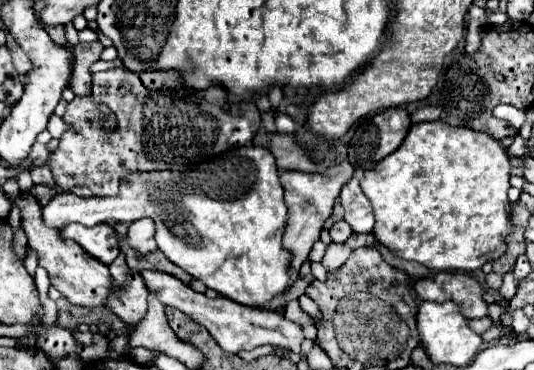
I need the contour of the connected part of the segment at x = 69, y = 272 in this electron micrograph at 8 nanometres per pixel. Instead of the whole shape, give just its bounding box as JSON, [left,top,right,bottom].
[16,194,114,310]

